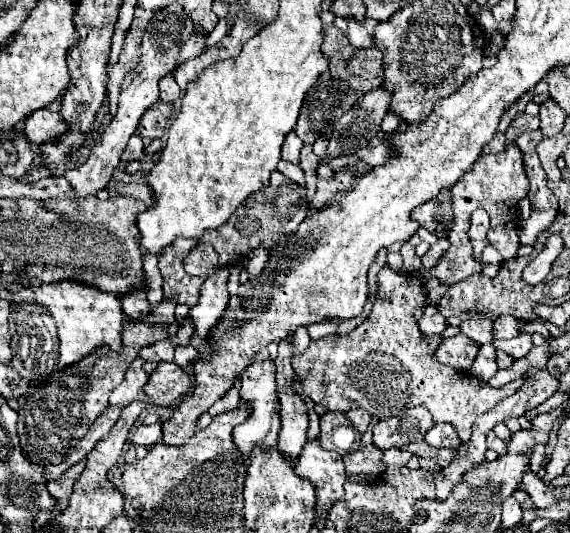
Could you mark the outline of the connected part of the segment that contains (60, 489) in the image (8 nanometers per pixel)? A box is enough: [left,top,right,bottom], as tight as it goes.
[47,459,85,503]

